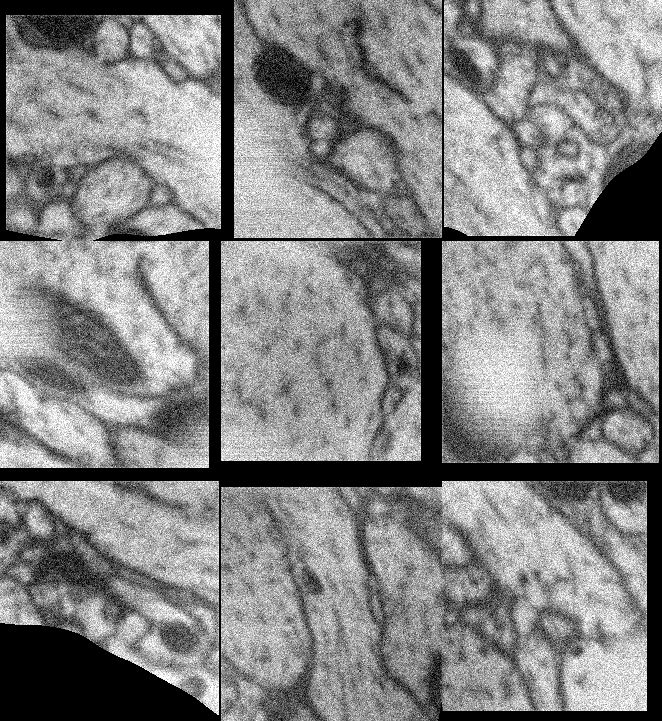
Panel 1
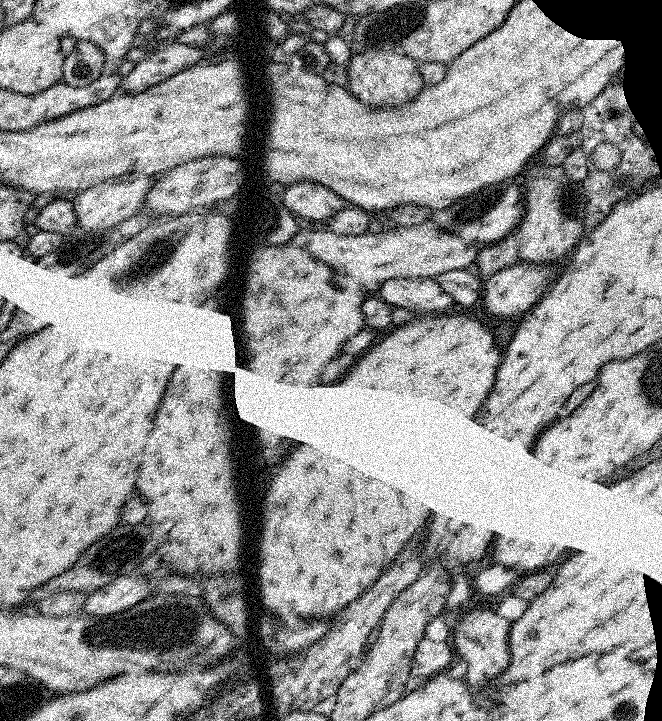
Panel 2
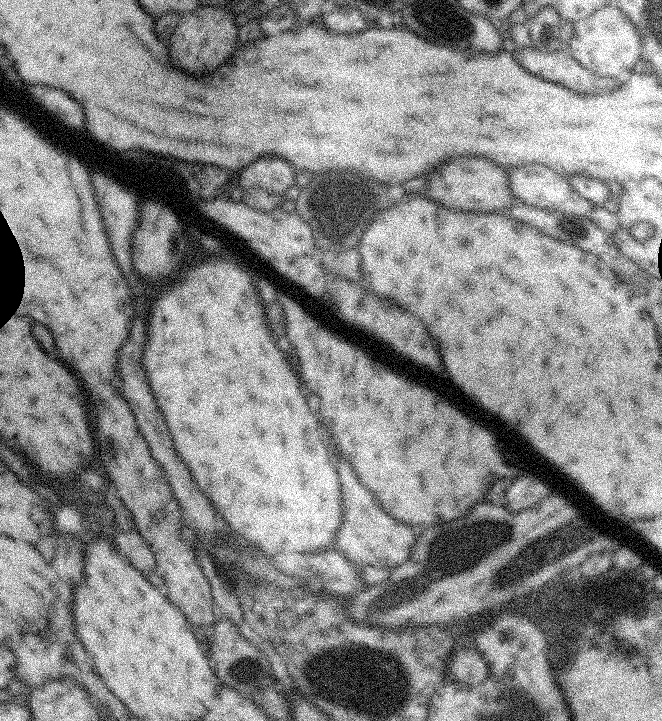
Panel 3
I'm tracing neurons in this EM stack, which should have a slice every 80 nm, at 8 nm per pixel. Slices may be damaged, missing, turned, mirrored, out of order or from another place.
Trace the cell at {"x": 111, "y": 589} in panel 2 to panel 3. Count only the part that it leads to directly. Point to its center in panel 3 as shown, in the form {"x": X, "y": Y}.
{"x": 524, "y": 493}

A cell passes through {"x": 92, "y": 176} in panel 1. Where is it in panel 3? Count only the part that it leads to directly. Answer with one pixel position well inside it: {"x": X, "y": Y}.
{"x": 204, "y": 39}

